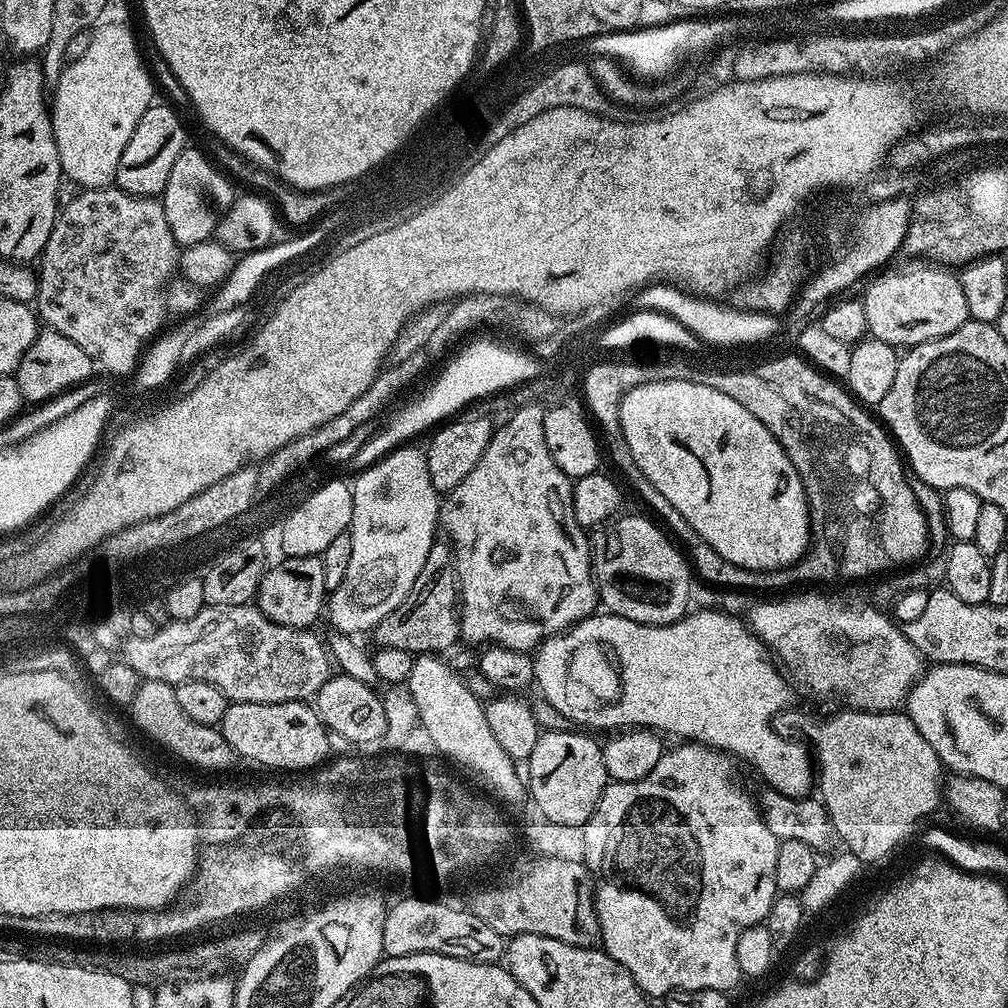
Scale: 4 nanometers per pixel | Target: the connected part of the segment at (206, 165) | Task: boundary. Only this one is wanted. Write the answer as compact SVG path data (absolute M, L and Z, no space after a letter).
M188 146L182 154L178 154L178 162L174 162L170 169L170 178L166 178L162 193L170 234L174 234L176 243L180 246L213 239L220 217L228 211L234 199L233 181L203 151L201 152Z

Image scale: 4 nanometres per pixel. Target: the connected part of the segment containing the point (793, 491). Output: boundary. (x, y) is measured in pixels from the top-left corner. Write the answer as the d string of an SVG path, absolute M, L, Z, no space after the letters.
M691 378L655 379L651 384L639 384L636 388L629 388L624 393L620 403L620 429L626 438L628 452L632 456L632 461L638 466L638 470L642 470L642 474L646 474L650 482L654 482L654 490L658 490L658 494L662 494L662 498L666 498L666 502L670 502L670 506L674 506L674 510L682 514L686 523L694 530L698 530L702 539L710 546L714 546L716 553L726 558L726 562L734 562L734 566L742 566L746 570L755 572L772 572L775 568L795 566L804 557L805 552L809 551L810 533L813 531L814 524L808 513L808 499L804 493L802 478L794 462L790 462L788 457L789 449L783 443L776 441L774 434L750 410L742 406L742 403L734 401L729 395L722 394L722 390L698 384Z

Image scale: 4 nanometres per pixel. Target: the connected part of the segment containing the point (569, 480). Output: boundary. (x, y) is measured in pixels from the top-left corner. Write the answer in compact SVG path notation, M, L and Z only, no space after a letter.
M524 404L504 425L497 427L492 434L492 441L486 446L482 458L478 458L478 466L454 486L452 492L447 493L446 499L440 505L439 527L450 541L456 554L456 574L458 577L459 593L459 618L460 635L464 640L468 639L472 644L479 646L491 646L500 644L503 648L518 650L519 652L531 653L540 647L545 640L564 632L584 620L587 616L593 615L598 608L598 597L596 595L596 581L592 575L592 545L589 533L580 525L574 514L572 505L573 477L567 476L554 462L550 450L544 441L544 414L545 409L539 408L536 404Z

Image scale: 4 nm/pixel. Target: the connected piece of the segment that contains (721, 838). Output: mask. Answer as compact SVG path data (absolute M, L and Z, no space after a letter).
M695 742L677 743L677 748L669 747L662 758L658 758L658 766L646 778L634 782L610 782L604 788L602 798L582 829L584 848L588 851L586 863L588 871L594 877L594 899L596 917L600 923L600 939L603 951L607 952L614 962L618 962L634 978L634 982L649 998L667 998L678 990L718 990L731 993L732 987L742 980L738 970L738 940L744 930L750 926L767 921L772 903L778 891L775 884L778 850L781 841L770 834L770 826L766 826L764 817L760 815L757 801L740 785L740 776L736 773L737 761L726 752L716 748L707 748L705 744Z

